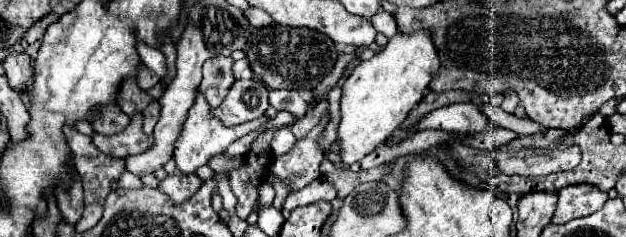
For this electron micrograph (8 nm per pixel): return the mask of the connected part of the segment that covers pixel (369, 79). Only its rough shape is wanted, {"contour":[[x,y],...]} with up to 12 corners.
{"contour":[[396,32],[342,86],[338,140],[358,162],[402,126],[440,58]]}

